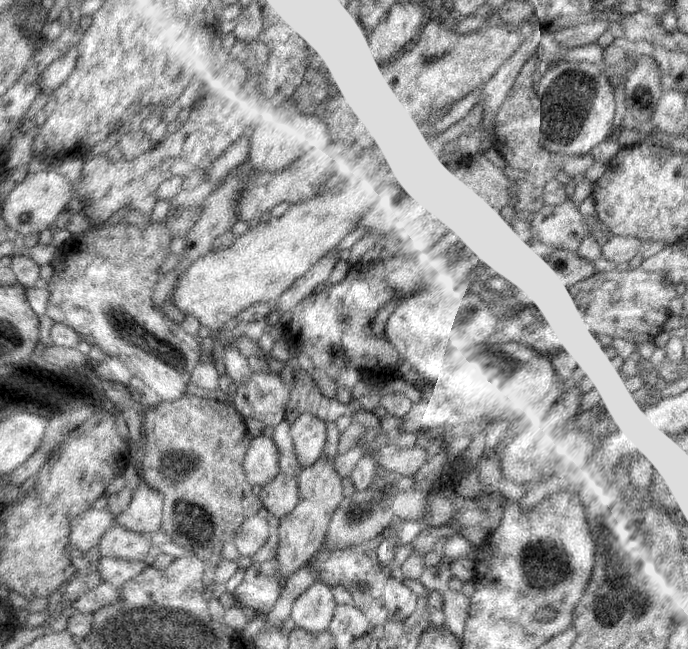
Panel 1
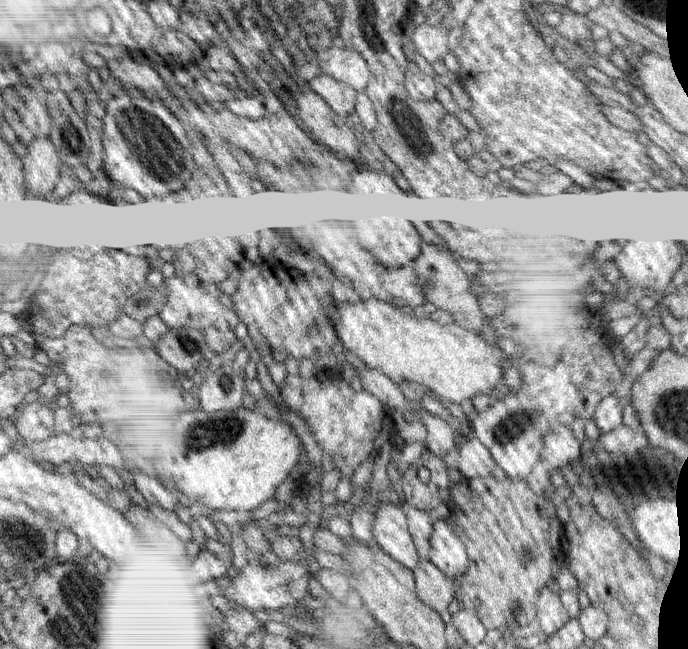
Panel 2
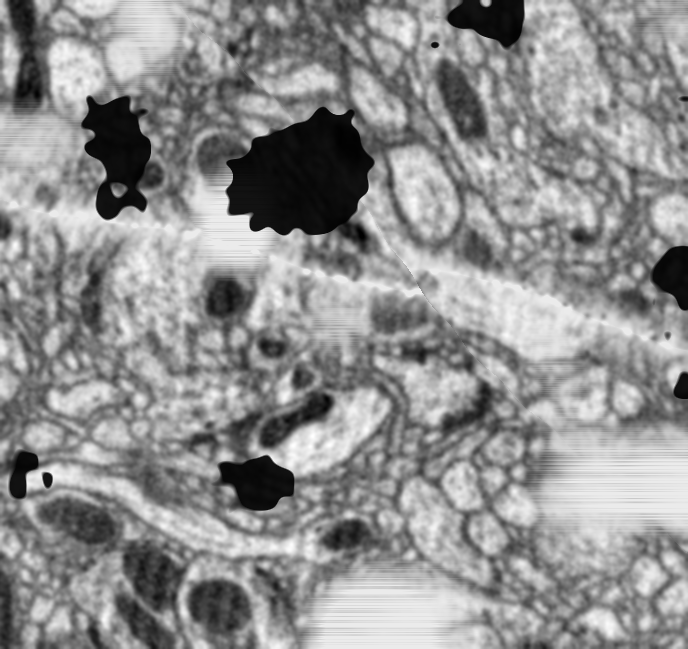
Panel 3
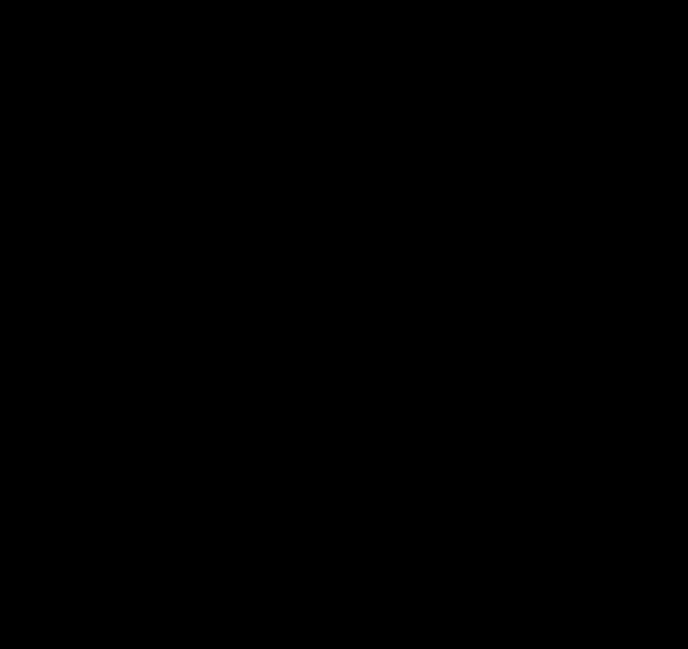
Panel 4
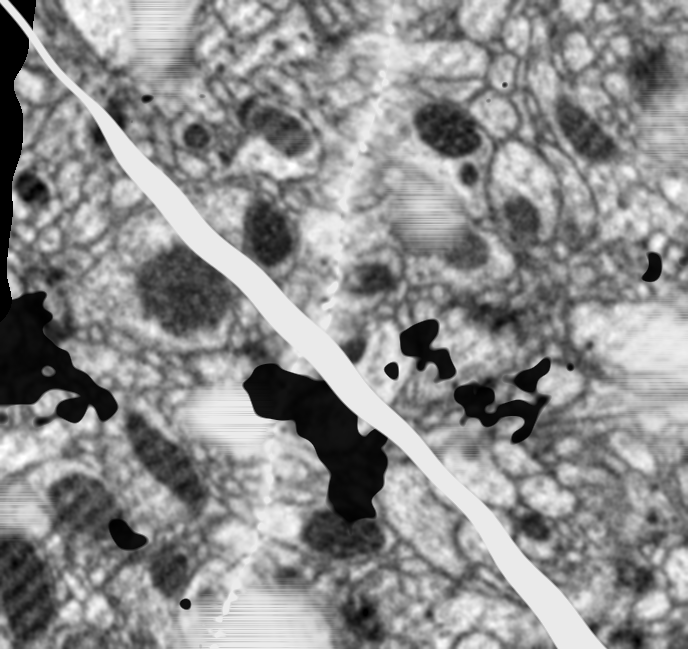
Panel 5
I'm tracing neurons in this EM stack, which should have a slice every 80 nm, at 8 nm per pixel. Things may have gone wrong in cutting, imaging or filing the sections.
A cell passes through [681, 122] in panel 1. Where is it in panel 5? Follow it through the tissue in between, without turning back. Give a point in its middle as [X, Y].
[127, 191]

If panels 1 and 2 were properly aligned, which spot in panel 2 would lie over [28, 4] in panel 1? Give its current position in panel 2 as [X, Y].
[654, 64]

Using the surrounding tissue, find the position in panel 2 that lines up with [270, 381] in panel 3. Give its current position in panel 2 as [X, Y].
[189, 380]

